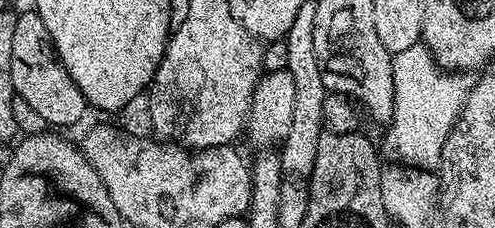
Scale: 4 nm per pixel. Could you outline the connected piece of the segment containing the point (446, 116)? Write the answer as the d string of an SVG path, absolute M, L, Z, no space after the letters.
M423 42L395 53L392 58L394 74L394 110L387 125L388 148L399 163L410 168L436 170L440 167L442 146L456 125L464 108L468 92L473 86L467 75L456 70L445 70L436 63Z

